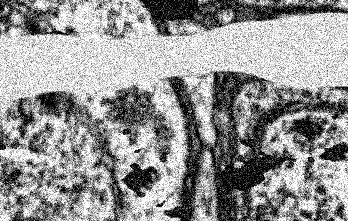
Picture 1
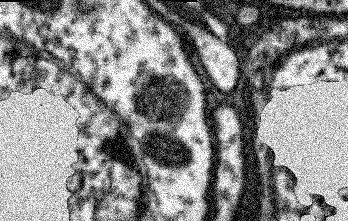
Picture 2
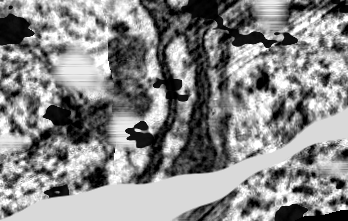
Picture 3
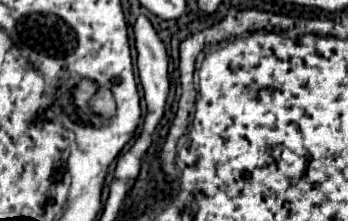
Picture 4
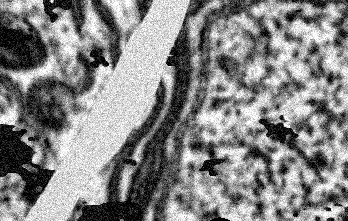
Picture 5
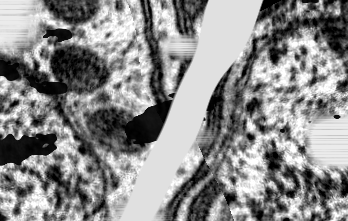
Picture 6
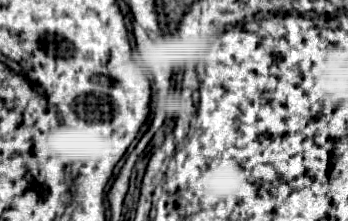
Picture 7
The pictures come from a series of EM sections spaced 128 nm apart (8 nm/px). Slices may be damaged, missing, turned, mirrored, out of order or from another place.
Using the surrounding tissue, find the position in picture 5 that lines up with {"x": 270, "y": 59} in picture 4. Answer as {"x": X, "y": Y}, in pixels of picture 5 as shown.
{"x": 285, "y": 34}

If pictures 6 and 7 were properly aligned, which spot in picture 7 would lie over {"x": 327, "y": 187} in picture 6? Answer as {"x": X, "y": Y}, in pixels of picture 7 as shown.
{"x": 282, "y": 184}

